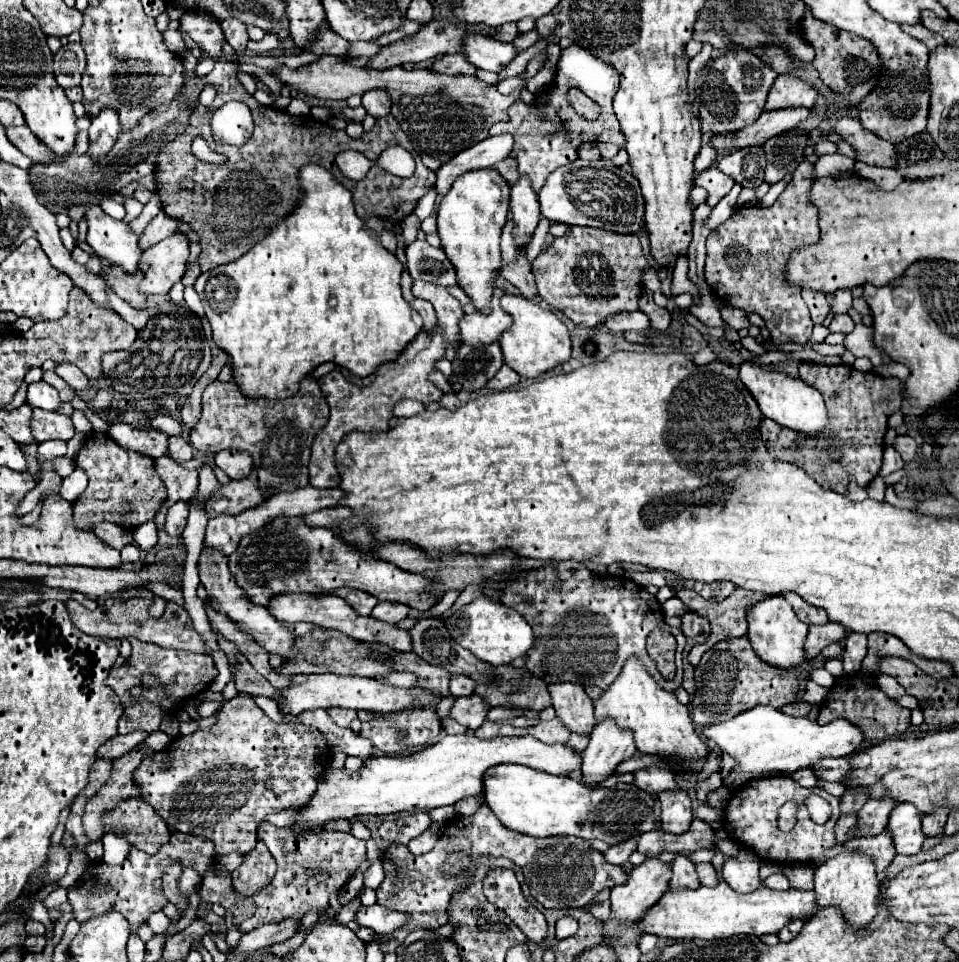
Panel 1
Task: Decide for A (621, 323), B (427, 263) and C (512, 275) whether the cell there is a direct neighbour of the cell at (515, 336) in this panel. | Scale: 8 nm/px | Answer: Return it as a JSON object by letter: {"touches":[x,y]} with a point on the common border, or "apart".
{"A":"apart","B":"apart","C":{"touches":[530,299]}}

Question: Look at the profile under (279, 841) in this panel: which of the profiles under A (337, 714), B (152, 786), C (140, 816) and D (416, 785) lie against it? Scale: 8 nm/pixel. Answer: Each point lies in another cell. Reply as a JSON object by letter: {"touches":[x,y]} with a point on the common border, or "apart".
{"A":"apart","B":{"touches":[256,829]},"C":"apart","D":{"touches":[305,830]}}

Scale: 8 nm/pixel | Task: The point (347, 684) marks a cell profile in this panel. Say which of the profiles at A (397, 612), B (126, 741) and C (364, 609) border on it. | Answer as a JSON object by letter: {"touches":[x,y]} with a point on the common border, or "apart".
{"A":"apart","B":"apart","C":"apart"}

